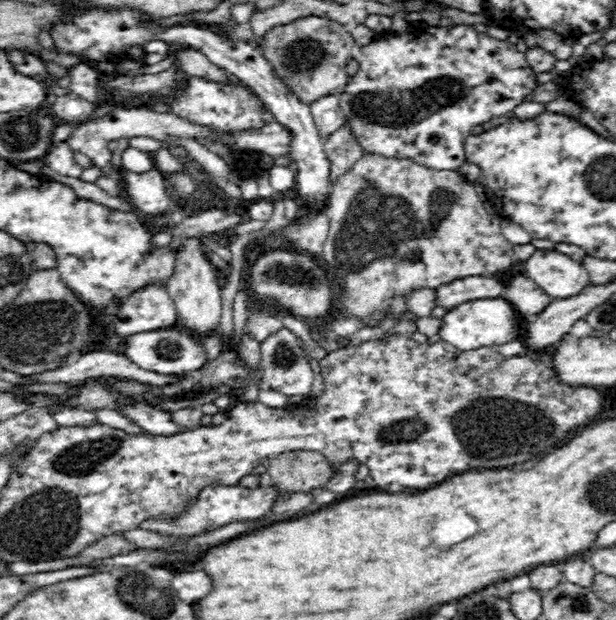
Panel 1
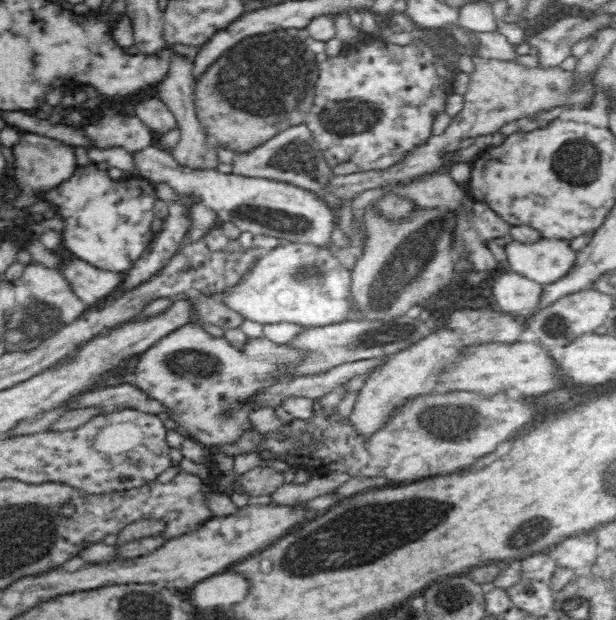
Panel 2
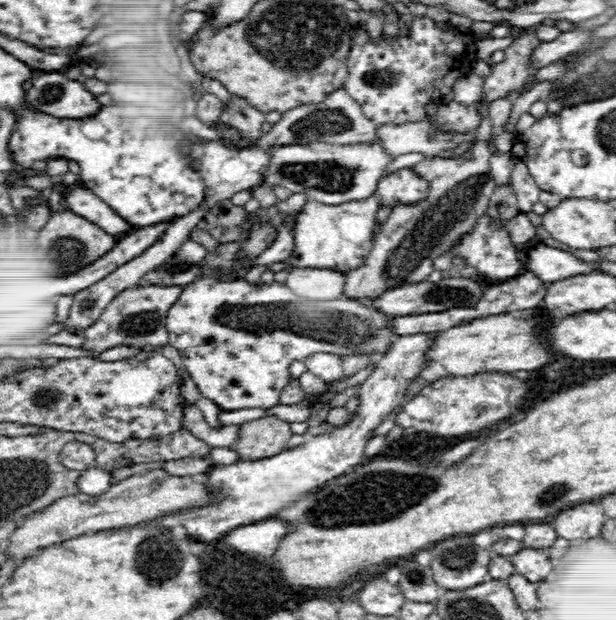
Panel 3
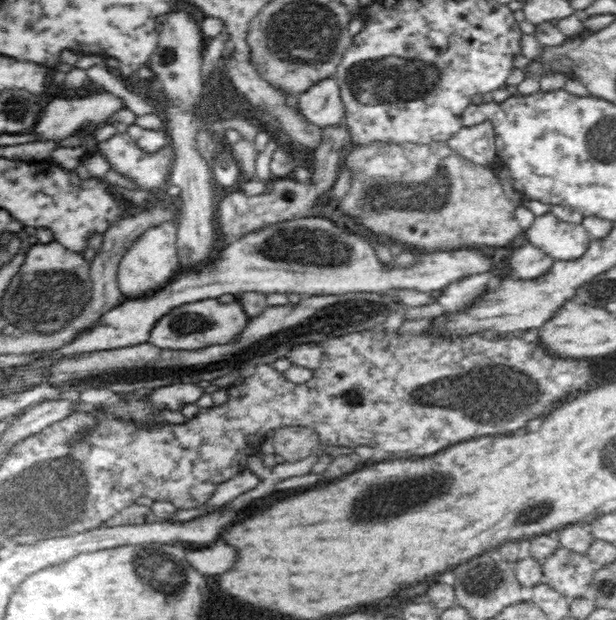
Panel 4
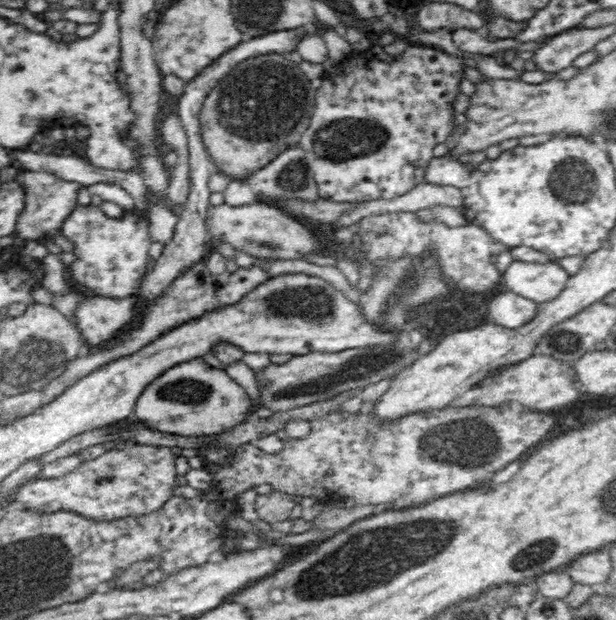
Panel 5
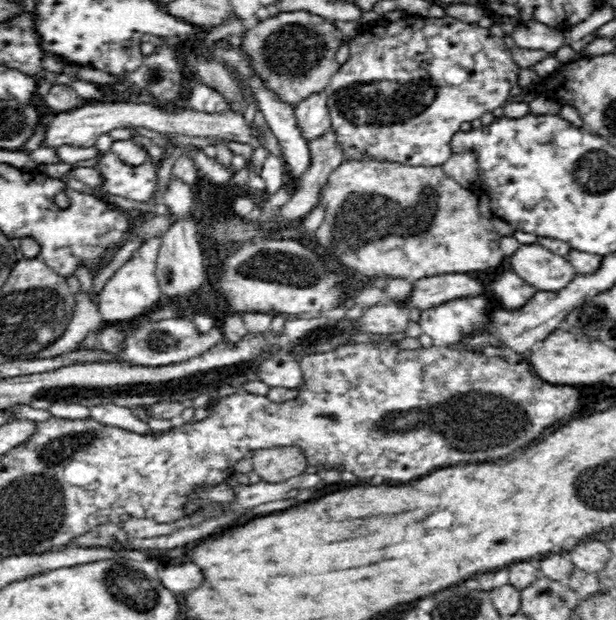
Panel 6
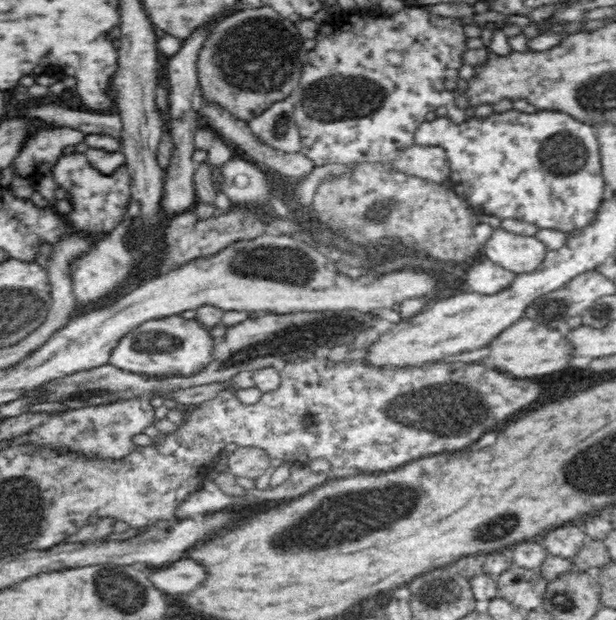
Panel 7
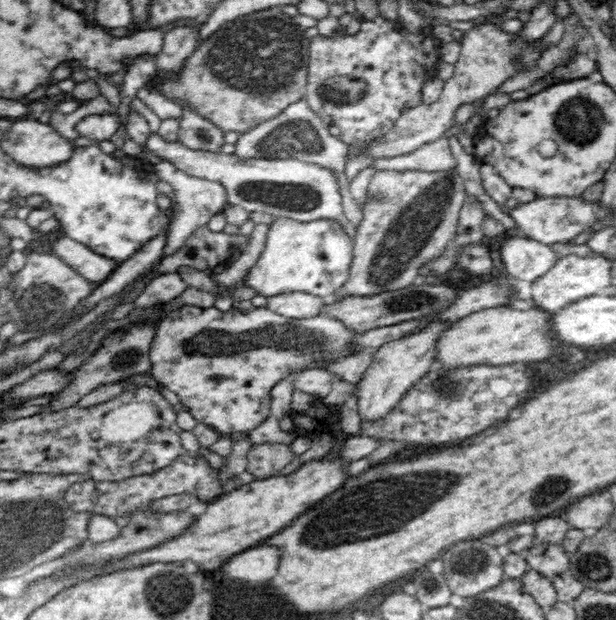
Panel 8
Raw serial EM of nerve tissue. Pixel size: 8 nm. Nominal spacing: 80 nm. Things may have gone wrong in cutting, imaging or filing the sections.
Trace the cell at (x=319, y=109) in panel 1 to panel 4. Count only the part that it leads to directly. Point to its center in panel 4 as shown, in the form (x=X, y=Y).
(x=321, y=104)

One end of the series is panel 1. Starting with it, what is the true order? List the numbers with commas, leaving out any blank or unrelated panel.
1, 6, 4, 7, 5, 2, 8, 3

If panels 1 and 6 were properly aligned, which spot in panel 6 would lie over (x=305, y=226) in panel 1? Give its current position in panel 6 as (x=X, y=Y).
(x=292, y=218)

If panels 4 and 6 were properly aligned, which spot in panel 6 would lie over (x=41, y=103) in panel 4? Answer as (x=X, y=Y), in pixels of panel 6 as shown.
(x=29, y=118)

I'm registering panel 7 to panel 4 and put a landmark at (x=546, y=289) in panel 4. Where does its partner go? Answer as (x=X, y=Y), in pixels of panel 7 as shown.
(x=503, y=305)

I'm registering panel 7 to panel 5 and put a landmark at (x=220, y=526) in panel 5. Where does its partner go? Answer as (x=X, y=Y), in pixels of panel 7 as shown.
(x=192, y=481)

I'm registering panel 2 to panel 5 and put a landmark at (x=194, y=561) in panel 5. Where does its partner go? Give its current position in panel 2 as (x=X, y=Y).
(x=183, y=530)

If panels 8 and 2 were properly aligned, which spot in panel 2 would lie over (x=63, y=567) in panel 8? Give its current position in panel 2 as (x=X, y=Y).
(x=44, y=581)

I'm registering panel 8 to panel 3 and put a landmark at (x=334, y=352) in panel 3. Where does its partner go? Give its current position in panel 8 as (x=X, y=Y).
(x=324, y=369)

